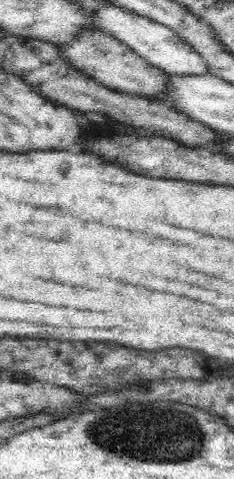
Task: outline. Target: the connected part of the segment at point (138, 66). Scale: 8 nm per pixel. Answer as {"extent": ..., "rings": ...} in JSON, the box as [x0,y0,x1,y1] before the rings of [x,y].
{"extent":[58,28,169,101],"rings":[[[86,28],[84,32],[80,32],[80,36],[74,42],[58,45],[76,69],[80,69],[82,73],[96,79],[110,90],[160,101],[168,96],[169,74],[156,66],[152,66],[128,45],[100,29],[89,30]]]}

